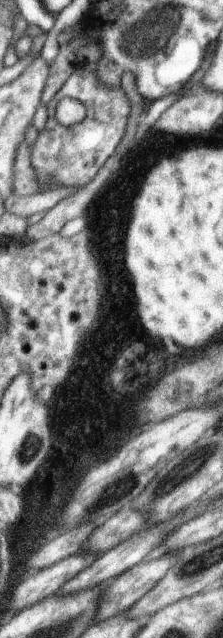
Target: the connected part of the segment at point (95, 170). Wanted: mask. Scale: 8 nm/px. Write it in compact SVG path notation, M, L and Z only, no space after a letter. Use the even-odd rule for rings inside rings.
M87 64L75 69L65 86L47 104L45 130L38 134L31 149L29 162L38 176L40 186L44 190L68 186L81 189L89 186L89 182L93 182L93 178L101 174L105 162L119 153L117 146L121 142L121 136L125 134L129 112L131 102L127 94L120 86L105 86L98 78L95 65ZM64 98L80 100L87 109L85 120L73 128L63 126L56 119L58 102Z

